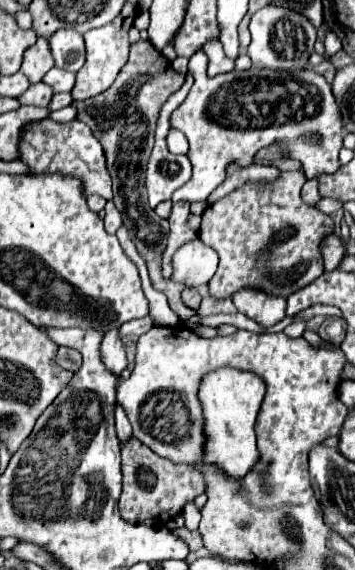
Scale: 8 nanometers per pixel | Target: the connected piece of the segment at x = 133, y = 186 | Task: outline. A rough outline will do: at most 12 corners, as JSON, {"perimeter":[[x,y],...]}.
{"perimeter":[[149,41],[77,109],[103,145],[113,203],[153,287],[181,319],[185,285],[161,275],[169,223],[147,203],[159,109],[185,75]]}

